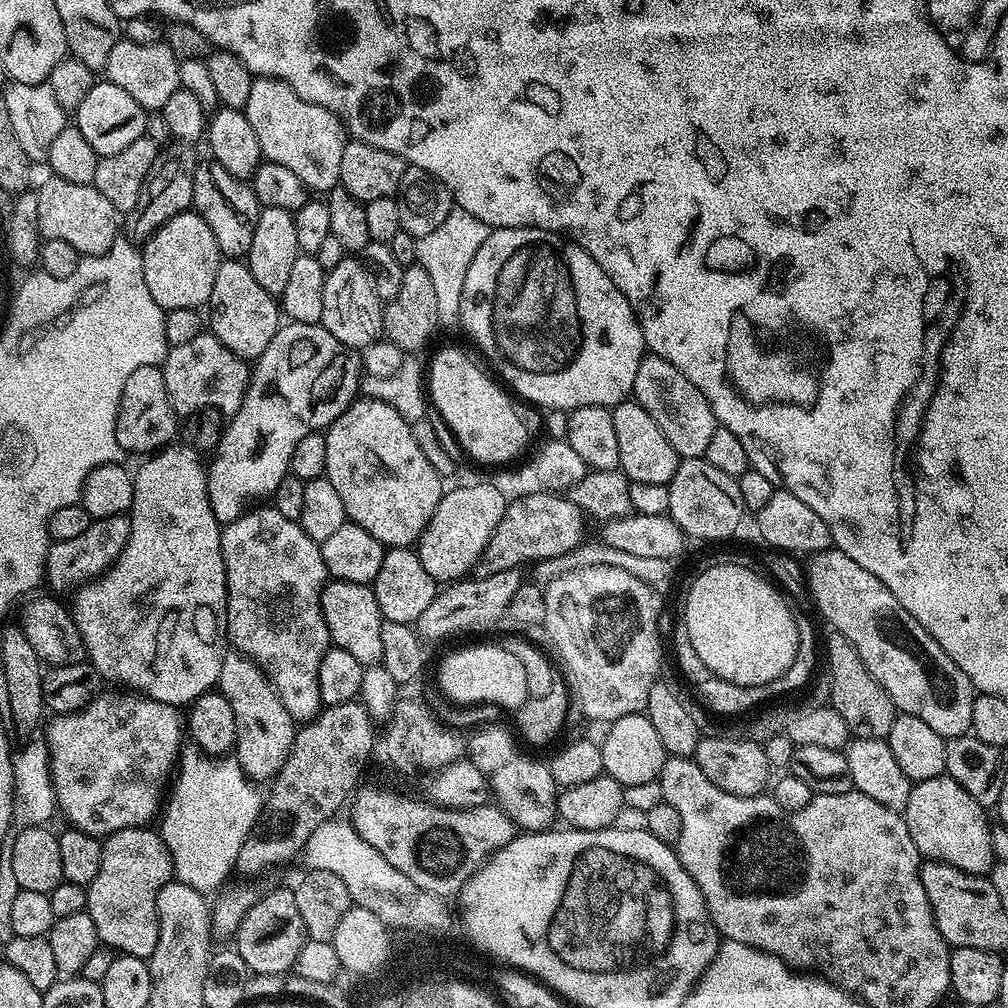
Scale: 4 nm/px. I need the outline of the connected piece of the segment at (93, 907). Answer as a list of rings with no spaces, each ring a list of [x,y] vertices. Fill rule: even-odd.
[[[148,826],[122,828],[103,841],[102,866],[98,878],[87,885],[87,914],[94,918],[101,945],[129,956],[147,957],[150,938],[160,929],[156,921],[158,890],[173,879],[172,859],[159,831]]]

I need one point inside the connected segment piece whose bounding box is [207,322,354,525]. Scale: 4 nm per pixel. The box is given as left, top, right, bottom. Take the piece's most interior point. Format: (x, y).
(294, 390)

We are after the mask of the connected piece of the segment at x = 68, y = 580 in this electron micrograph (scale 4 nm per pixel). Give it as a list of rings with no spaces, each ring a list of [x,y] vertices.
[[[127,515],[92,520],[89,525],[89,528],[87,525],[78,535],[71,536],[68,540],[56,540],[49,547],[44,571],[46,584],[53,588],[49,588],[53,593],[61,594],[60,592],[66,591],[67,588],[79,589],[103,576],[122,554],[132,533],[132,521]]]

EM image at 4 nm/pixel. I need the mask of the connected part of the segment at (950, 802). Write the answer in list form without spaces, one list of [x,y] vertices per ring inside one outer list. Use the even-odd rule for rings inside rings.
[[[945,774],[915,781],[910,790],[910,802],[906,802],[906,810],[902,815],[910,830],[910,838],[914,838],[914,846],[920,851],[921,857],[925,861],[937,860],[940,864],[949,864],[975,876],[991,873],[994,853],[989,813],[978,802],[974,802],[974,798],[970,798],[970,794],[966,794],[966,790],[962,790],[962,786],[958,786],[958,782],[954,782],[954,778]]]

